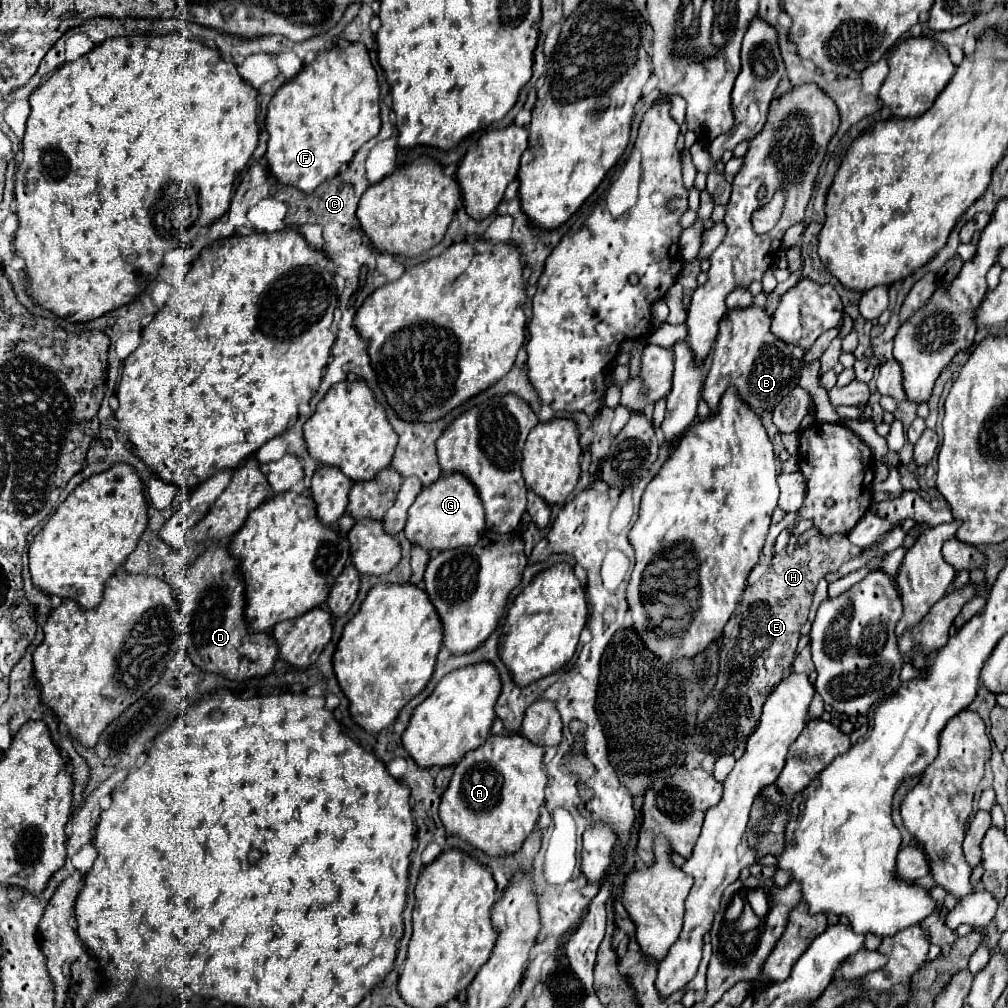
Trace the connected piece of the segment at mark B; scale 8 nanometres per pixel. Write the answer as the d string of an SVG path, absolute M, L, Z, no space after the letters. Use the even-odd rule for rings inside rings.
M750 305L746 309L730 309L726 313L724 321L720 323L720 333L718 333L718 339L716 339L714 351L712 351L712 365L710 365L710 371L706 375L704 389L702 389L702 399L708 403L710 411L716 413L724 391L728 387L736 387L740 399L746 405L750 405L758 413L762 413L762 411L770 413L786 395L792 393L792 389L798 387L800 365L802 363L792 357L792 345L788 347L782 339L778 339L776 335L770 333L770 317L766 315L764 309L754 307L754 305Z

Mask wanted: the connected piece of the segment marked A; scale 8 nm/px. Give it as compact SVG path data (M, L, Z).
M490 735L484 745L466 753L454 767L452 781L442 795L440 819L446 833L468 841L490 857L516 853L532 833L544 803L548 777L544 773L542 757L544 749L528 745L520 735Z

